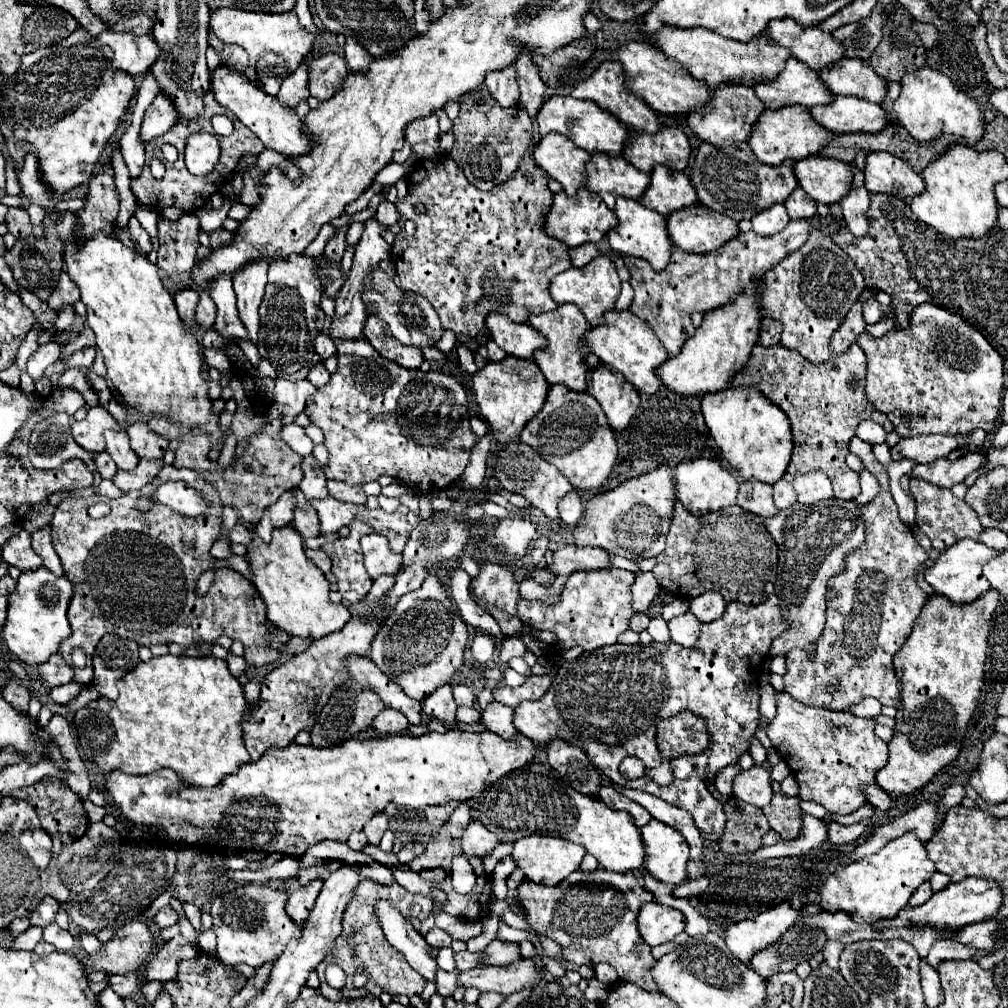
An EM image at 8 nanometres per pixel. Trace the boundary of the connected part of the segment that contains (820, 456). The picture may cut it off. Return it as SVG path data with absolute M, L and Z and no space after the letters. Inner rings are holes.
M754 345L748 363L742 371L738 371L732 379L732 385L750 385L756 387L770 403L780 407L792 425L794 451L788 463L790 475L802 475L812 469L824 471L832 485L834 497L838 499L854 499L860 495L860 475L852 471L844 459L848 455L848 443L856 433L856 427L862 419L872 419L892 431L892 423L888 417L868 403L866 391L866 357L858 345L850 345L850 349L842 357L832 357L828 363L808 363L796 351L776 347ZM814 431L816 435L808 435Z

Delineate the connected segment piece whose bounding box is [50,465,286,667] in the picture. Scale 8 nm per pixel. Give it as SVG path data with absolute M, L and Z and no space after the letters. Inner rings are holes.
M164 465L162 473L148 483L146 487L138 489L138 491L128 491L118 499L110 501L110 515L102 517L102 519L92 519L88 515L88 505L94 499L82 499L82 497L66 497L54 511L54 519L50 523L52 527L52 541L54 541L54 549L64 565L66 577L74 583L74 597L70 601L68 607L68 619L72 625L72 635L68 639L64 639L60 643L60 655L66 659L66 663L70 663L68 659L68 651L72 647L82 647L88 655L88 659L92 659L92 653L98 645L98 641L106 635L106 633L116 633L124 639L132 639L136 641L140 647L152 647L152 645L168 645L168 643L178 643L182 647L190 647L196 643L216 643L216 639L220 635L228 635L232 639L238 639L244 643L244 659L246 663L252 663L256 667L266 665L266 663L274 663L278 661L278 645L286 643L286 639L274 639L272 645L264 645L264 635L268 633L264 623L266 623L266 609L264 603L256 591L256 587L244 579L238 571L230 569L230 567L222 567L214 571L214 581L210 585L210 591L206 595L198 595L196 593L196 583L200 573L208 571L214 567L216 557L210 555L210 547L222 539L222 503L220 503L220 495L216 495L216 489L212 489L210 483L204 483L204 479L200 479L200 475L196 475L196 471L192 469L182 469L182 467L174 467L174 465ZM172 477L176 481L184 481L190 487L198 489L206 501L210 503L210 511L202 517L184 517L178 511L156 503L154 507L146 513L136 509L136 501L142 497L154 499L154 493L158 489L160 483L170 481Z

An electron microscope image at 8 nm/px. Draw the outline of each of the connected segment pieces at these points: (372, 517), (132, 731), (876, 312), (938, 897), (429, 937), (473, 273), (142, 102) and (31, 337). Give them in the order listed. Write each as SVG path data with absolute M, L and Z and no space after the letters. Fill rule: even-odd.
M360 507L360 519L370 523L376 533L384 535L390 541L392 551L402 553L404 543L408 541L408 535L412 531L412 525L408 523L406 515L402 515L398 511L396 513L386 513L382 509L370 511L366 507Z
M164 655L152 657L136 665L118 681L118 699L96 699L74 713L74 729L80 749L98 765L100 771L110 773L120 769L128 775L148 775L158 769L174 769L184 783L198 787L214 787L226 775L236 771L240 763L248 763L250 755L244 747L242 721L250 711L244 699L244 689L230 673L228 663L218 657L188 657Z
M868 299L862 303L862 315L866 323L878 323L880 321L880 303L876 299Z
M962 879L960 883L950 883L942 891L934 893L924 905L904 907L898 913L898 917L876 921L874 927L880 929L880 927L904 927L904 925L932 925L932 927L960 929L964 925L992 919L992 915L1000 911L1000 903L1004 903L1002 897L1004 895L1000 895L1000 887L996 887L996 883L992 883L990 879Z
M434 927L434 929L430 929L430 931L426 933L426 941L432 943L432 947L450 947L452 937L450 937L444 929Z
M532 147L522 157L518 173L492 191L482 191L468 183L460 167L456 167L450 157L442 155L436 159L418 159L406 175L406 183L408 195L398 201L396 207L400 219L410 219L416 223L416 235L406 237L406 233L398 233L390 257L396 265L400 287L426 297L436 309L444 329L450 329L456 335L476 337L486 331L484 317L492 311L504 313L516 323L526 323L528 315L546 313L558 307L548 293L548 285L554 275L570 269L568 247L544 233L542 223L544 213L552 203L552 193L546 185L548 175L532 159ZM416 203L422 203L426 213L416 213Z
M148 71L140 89L138 89L138 95L136 95L136 105L134 105L134 111L132 111L132 123L130 127L134 127L136 131L140 129L140 123L142 123L142 117L144 117L144 111L146 107L152 103L152 99L158 95L158 83L154 81L152 73Z
M34 323L32 331L26 335L26 339L24 339L24 343L20 345L18 355L16 355L16 365L18 365L20 371L26 369L26 363L28 363L28 359L30 359L30 355L38 351L38 347L40 347L40 345L38 345L38 337L40 337L40 335L42 335L42 327L40 327L38 323Z

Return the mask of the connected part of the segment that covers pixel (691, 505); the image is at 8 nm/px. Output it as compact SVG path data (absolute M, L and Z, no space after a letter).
M696 459L680 463L676 467L676 493L686 511L690 511L692 515L706 515L736 503L738 481L720 463L712 459Z

